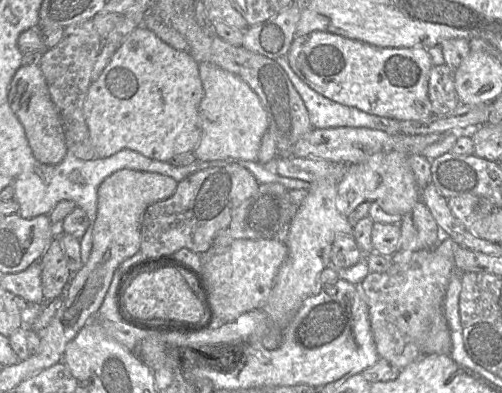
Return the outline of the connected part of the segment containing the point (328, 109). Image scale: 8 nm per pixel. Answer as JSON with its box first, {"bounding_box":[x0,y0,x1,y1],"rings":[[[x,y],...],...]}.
{"bounding_box":[276,56,405,135],"rings":[[[286,56],[276,62],[283,68],[301,96],[313,128],[355,127],[380,130],[390,135],[405,135],[399,132],[400,122],[380,117],[332,101],[309,87],[291,68]]]}

